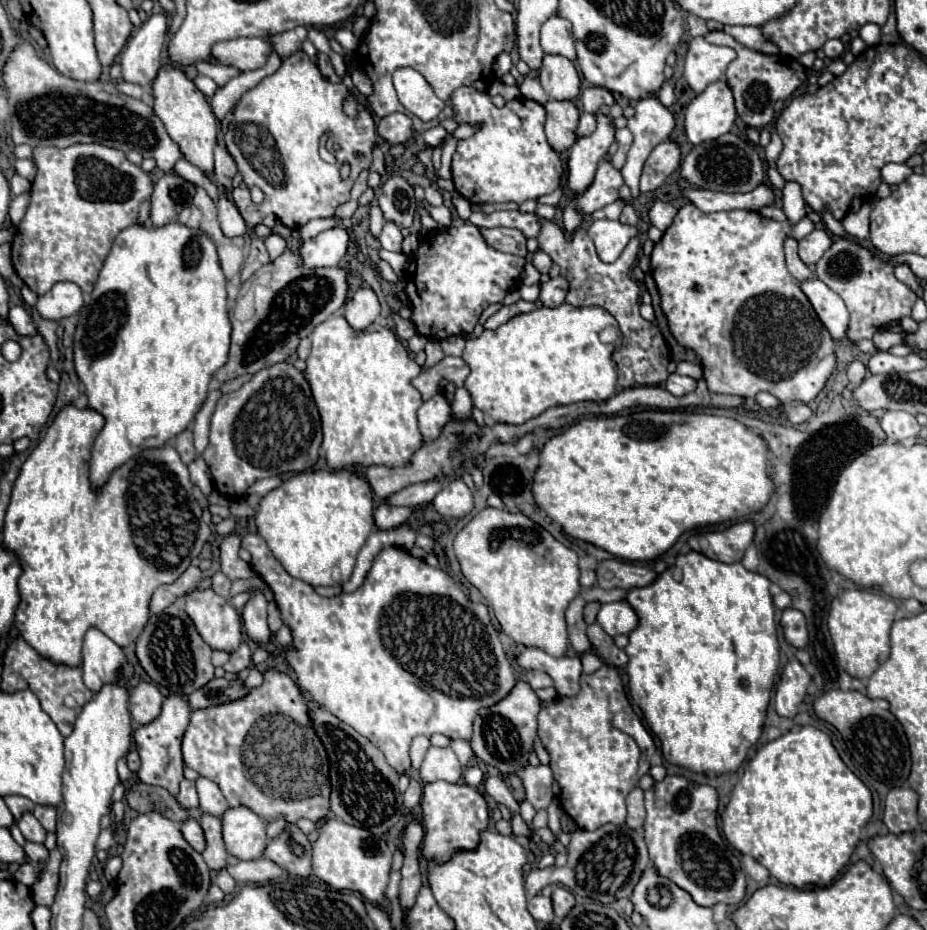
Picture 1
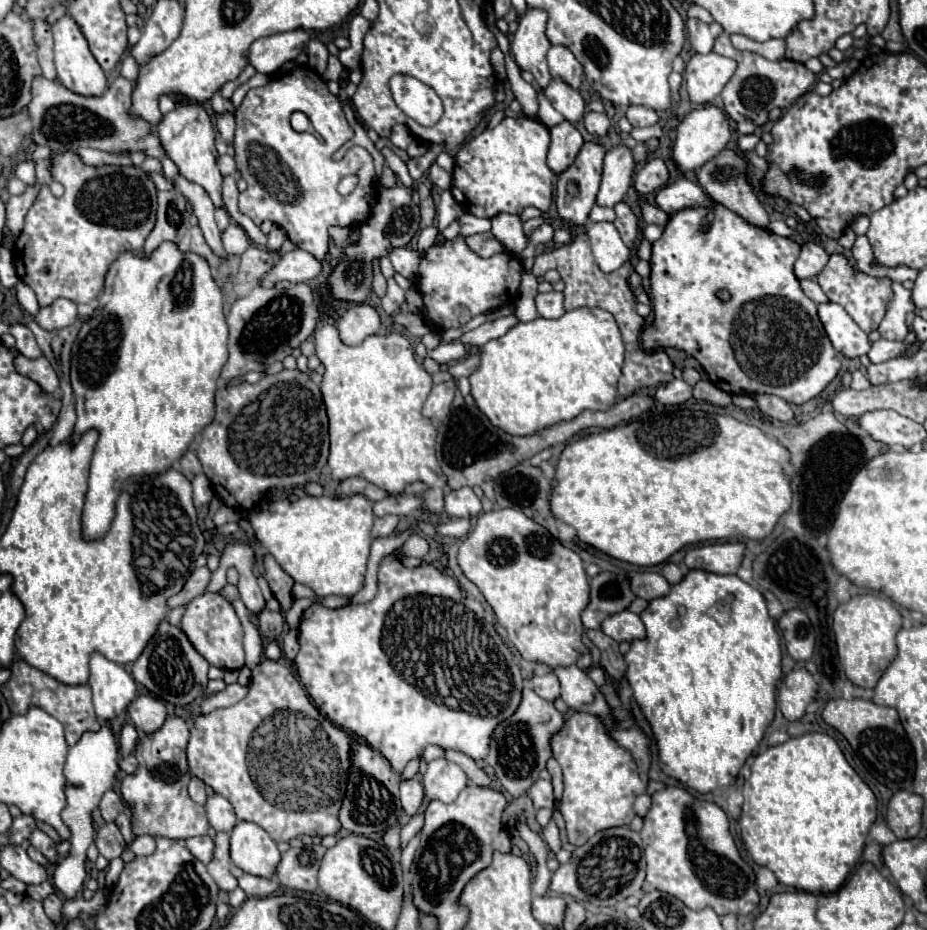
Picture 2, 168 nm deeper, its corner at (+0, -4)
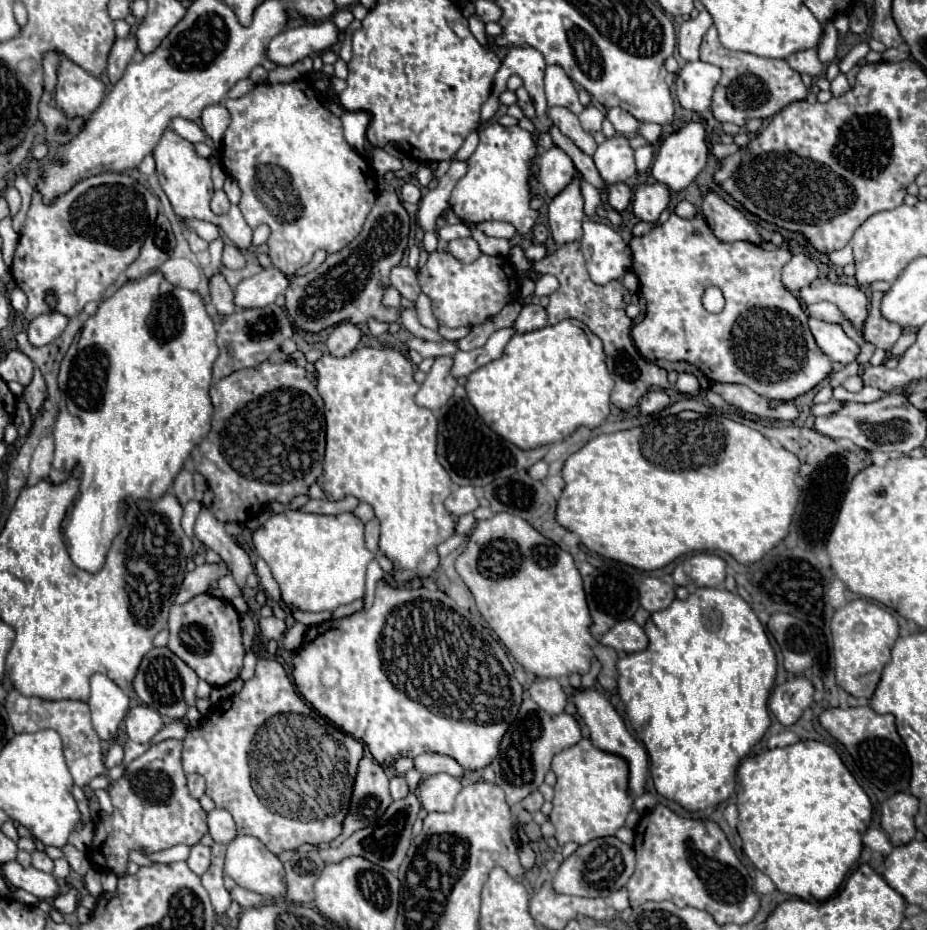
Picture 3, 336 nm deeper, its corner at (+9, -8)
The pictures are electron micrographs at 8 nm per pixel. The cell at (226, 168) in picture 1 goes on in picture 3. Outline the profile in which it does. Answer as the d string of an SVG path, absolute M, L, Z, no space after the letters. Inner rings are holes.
M215 191L215 195L213 195L213 199L211 199L211 209L215 211L215 213L227 213L229 211L229 207L231 207L231 203L229 203L229 199L227 199L227 195L225 195L225 191Z

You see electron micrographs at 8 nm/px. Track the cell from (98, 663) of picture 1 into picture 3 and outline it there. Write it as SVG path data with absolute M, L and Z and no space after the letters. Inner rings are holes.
M95 673L91 677L91 695L87 703L97 735L105 741L115 739L117 727L129 709L129 697L125 695L125 691L107 675Z

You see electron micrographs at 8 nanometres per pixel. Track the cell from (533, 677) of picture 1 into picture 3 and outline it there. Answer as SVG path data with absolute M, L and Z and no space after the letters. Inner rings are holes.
M537 679L529 687L529 695L549 715L563 713L563 707L567 705L567 695L563 693L559 679Z

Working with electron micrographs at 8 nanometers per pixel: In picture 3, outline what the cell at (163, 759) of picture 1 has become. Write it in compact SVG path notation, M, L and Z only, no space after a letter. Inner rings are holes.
M165 739L151 745L141 757L131 761L127 773L109 787L113 815L105 815L89 847L89 859L99 869L111 869L123 875L129 861L129 849L153 853L173 845L195 845L207 833L207 813L199 801L187 793L187 779L181 767L181 741Z

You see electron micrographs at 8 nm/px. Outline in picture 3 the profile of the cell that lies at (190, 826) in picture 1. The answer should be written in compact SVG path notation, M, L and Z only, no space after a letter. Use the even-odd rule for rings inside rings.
M197 843L191 847L191 853L189 853L189 859L187 859L187 865L191 867L193 873L197 875L203 875L207 869L209 869L209 855L211 855L211 849Z

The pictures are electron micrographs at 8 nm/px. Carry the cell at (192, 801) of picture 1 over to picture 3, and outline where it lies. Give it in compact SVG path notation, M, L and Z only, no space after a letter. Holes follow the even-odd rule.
M187 775L187 787L189 787L189 795L199 799L205 791L205 781L201 775Z

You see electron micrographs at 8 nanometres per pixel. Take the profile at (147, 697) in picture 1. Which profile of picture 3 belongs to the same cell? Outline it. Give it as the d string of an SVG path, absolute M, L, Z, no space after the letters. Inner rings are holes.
M135 705L125 717L125 729L129 739L137 743L149 743L151 737L163 727L161 715L147 705Z

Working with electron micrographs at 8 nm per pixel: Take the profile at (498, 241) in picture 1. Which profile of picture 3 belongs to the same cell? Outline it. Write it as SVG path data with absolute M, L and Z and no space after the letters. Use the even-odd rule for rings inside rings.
M465 237L449 241L449 253L461 263L473 263L481 255L481 249L473 237Z

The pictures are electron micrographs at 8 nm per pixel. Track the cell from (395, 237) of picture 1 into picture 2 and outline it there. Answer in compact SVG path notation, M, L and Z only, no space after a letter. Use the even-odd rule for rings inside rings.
M400 247L400 249L390 251L388 257L390 257L396 273L406 277L408 281L416 281L418 265L420 265L420 253L418 251L410 251L406 247Z

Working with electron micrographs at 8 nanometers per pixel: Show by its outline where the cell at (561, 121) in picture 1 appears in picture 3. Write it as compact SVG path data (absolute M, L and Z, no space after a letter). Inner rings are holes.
M553 145L539 159L539 183L545 187L549 197L555 197L575 175L575 165L569 155Z

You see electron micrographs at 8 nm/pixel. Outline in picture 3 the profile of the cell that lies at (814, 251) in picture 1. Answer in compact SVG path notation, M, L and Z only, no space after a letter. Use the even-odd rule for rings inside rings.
M797 253L791 257L791 261L783 267L783 285L797 295L797 291L805 285L809 285L813 279L817 279L819 269L813 259L809 259L805 253Z

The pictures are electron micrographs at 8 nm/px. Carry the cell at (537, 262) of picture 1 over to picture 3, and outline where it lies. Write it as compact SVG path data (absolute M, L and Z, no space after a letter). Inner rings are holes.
M543 275L539 281L537 281L537 287L535 287L535 295L537 297L543 297L543 295L551 295L555 289L559 287L557 279L553 275Z

